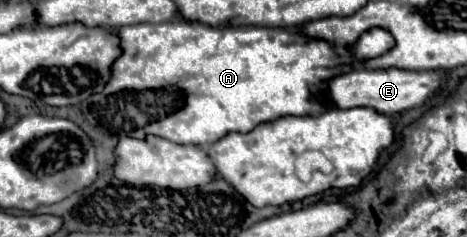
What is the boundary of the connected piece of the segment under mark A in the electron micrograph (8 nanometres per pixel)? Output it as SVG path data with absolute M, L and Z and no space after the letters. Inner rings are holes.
M174 19L166 23L140 23L116 29L120 37L122 55L112 63L112 77L104 85L102 93L94 93L84 101L84 121L94 125L104 135L118 137L164 137L180 145L210 145L222 139L226 133L250 133L256 125L276 121L288 115L318 115L324 111L326 81L342 71L358 67L364 59L378 57L394 47L394 39L384 29L366 31L354 45L354 55L344 57L334 53L330 43L304 39L300 31L284 31L270 27L208 27L202 23L190 23ZM144 91L174 91L180 93L182 103L168 115L148 119L144 123L142 93Z

